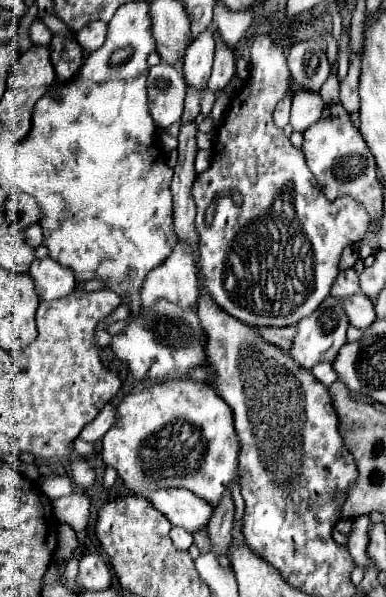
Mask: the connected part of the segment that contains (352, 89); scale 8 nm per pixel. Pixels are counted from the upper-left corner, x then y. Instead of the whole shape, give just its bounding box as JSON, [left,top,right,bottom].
[339,54,361,112]

